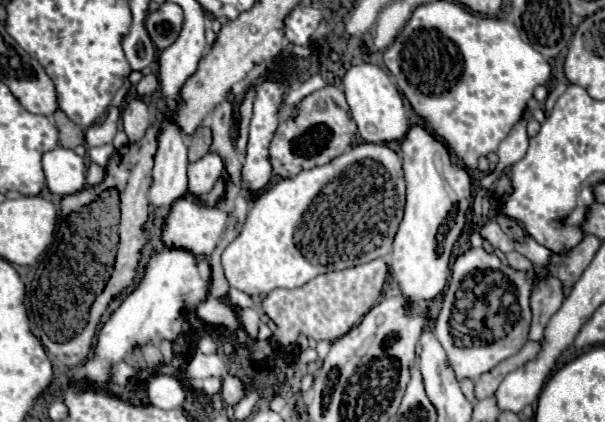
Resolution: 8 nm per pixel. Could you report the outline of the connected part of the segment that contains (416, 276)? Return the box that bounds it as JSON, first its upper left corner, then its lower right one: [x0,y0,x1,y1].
[390,128,470,314]

